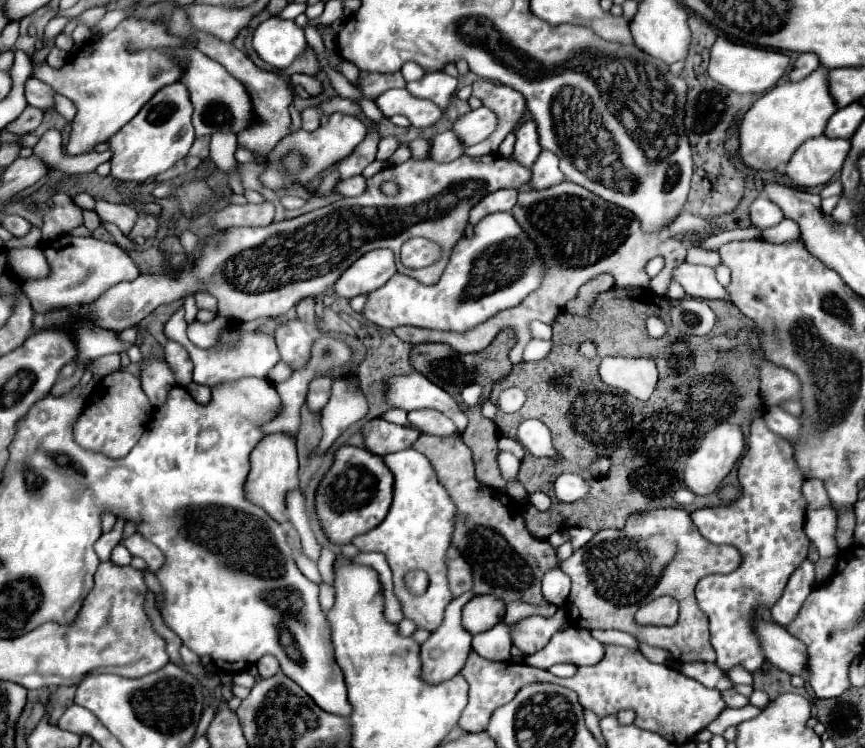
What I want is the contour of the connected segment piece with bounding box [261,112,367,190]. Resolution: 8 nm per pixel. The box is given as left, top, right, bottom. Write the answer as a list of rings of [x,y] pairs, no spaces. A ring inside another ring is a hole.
[[[335,112],[329,116],[327,126],[317,128],[315,132],[305,132],[305,130],[297,130],[291,136],[283,138],[283,142],[279,146],[275,146],[275,150],[271,152],[271,162],[267,164],[267,170],[261,174],[261,182],[271,188],[271,190],[287,190],[291,186],[309,186],[315,178],[319,178],[327,168],[331,168],[335,162],[343,160],[347,154],[351,154],[355,150],[355,146],[367,136],[367,128],[365,124],[357,118],[357,116],[349,116],[349,114],[341,114]],[[283,154],[303,154],[303,158],[307,158],[307,166],[305,170],[299,170],[299,174],[287,174],[287,170],[279,170],[279,158],[283,158]]]

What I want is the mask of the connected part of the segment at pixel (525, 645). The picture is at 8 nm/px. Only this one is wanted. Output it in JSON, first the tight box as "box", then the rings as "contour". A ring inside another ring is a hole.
{"box":[511,606,569,656],"contour":[[[563,606],[551,618],[543,618],[543,616],[525,618],[525,620],[511,626],[513,644],[525,656],[535,654],[535,652],[543,650],[543,646],[547,646],[547,642],[551,640],[551,634],[559,632],[567,622],[569,622],[567,610]]]}

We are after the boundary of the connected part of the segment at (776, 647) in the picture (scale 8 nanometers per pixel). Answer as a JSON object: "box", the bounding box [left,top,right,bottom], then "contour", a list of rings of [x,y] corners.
{"box":[757,620,807,676],"contour":[[[759,620],[757,632],[761,636],[765,656],[775,668],[791,676],[803,676],[807,672],[807,648],[803,646],[803,642],[799,642],[775,622]]]}

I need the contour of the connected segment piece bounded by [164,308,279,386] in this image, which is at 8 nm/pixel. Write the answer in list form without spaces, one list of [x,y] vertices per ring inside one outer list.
[[[183,308],[177,310],[167,322],[165,322],[164,333],[169,340],[175,340],[179,344],[183,344],[195,364],[193,370],[193,382],[201,384],[201,386],[215,386],[219,382],[225,380],[233,380],[233,378],[243,378],[243,376],[257,376],[257,378],[267,378],[269,370],[279,362],[279,352],[275,346],[273,336],[263,334],[261,330],[255,332],[241,332],[239,340],[229,346],[229,344],[215,344],[211,348],[197,348],[195,344],[189,342],[189,338],[185,336],[185,320]]]

